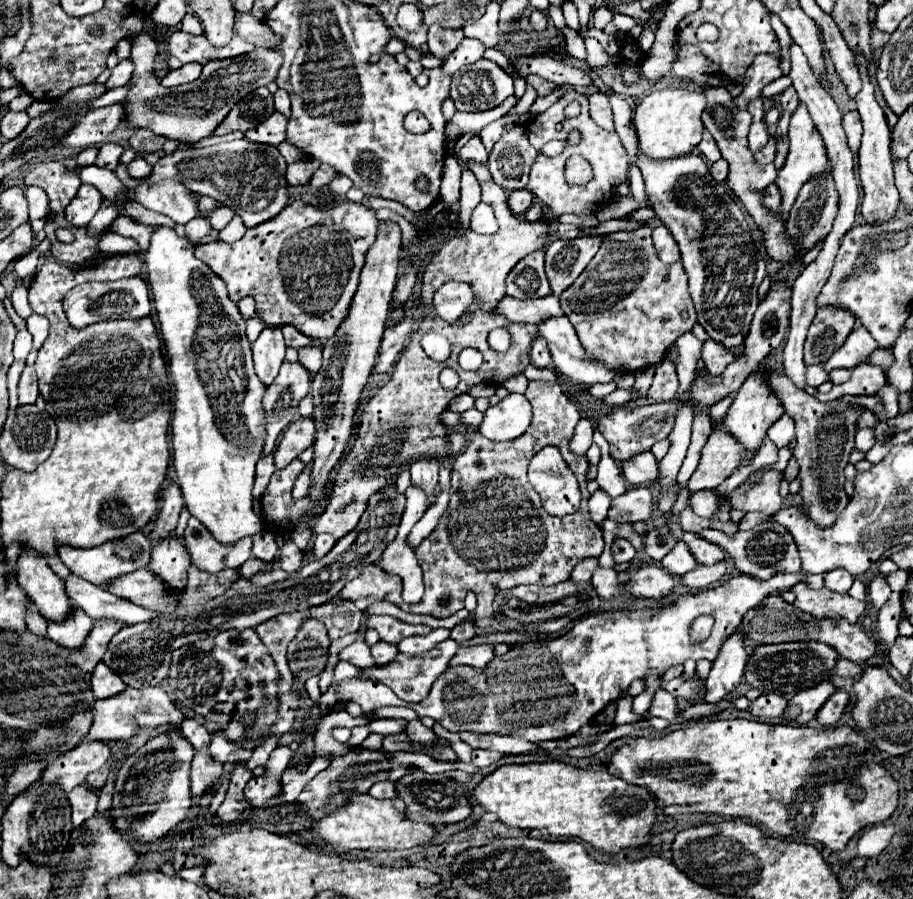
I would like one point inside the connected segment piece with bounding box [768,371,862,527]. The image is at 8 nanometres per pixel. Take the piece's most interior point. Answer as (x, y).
(825, 432)

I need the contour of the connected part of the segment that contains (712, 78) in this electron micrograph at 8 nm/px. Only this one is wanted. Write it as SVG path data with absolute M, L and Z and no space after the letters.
M678 43L678 57L672 67L674 77L688 77L690 81L696 81L700 85L718 87L726 85L726 77L720 73L718 63L710 61L696 45Z

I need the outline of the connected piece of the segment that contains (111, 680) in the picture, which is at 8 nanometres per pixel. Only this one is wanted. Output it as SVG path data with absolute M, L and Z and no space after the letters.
M102 661L96 665L92 673L92 691L98 699L106 699L116 693L122 693L124 687L126 687L124 681L120 681L120 677L112 673L112 669L108 669Z

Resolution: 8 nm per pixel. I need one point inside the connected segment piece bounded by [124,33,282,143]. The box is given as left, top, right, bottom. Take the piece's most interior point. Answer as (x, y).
(190, 112)

